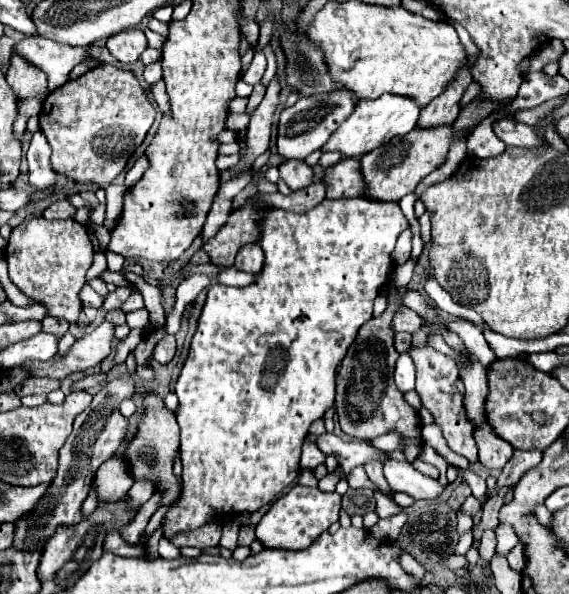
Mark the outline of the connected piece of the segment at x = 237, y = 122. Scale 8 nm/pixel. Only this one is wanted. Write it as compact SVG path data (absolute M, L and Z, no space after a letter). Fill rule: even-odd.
M242 112L242 114L228 114L228 120L226 120L226 128L234 130L236 134L244 136L246 134L246 124L248 124L248 114Z

